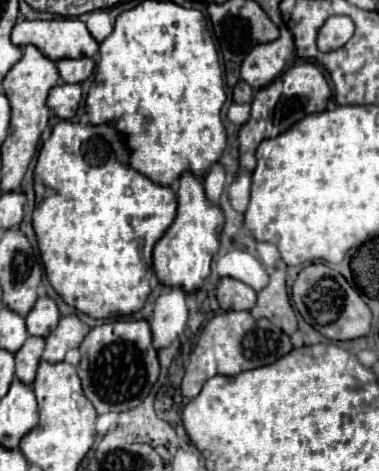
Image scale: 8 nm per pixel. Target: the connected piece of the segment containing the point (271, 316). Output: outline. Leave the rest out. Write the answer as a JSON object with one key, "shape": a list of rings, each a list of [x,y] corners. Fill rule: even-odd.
{"shape":[[[283,265],[277,267],[275,273],[271,275],[269,285],[257,293],[257,303],[251,309],[251,315],[255,319],[267,317],[275,327],[281,327],[281,331],[291,335],[297,331],[297,317],[289,303],[285,277],[287,277],[285,267]]]}

